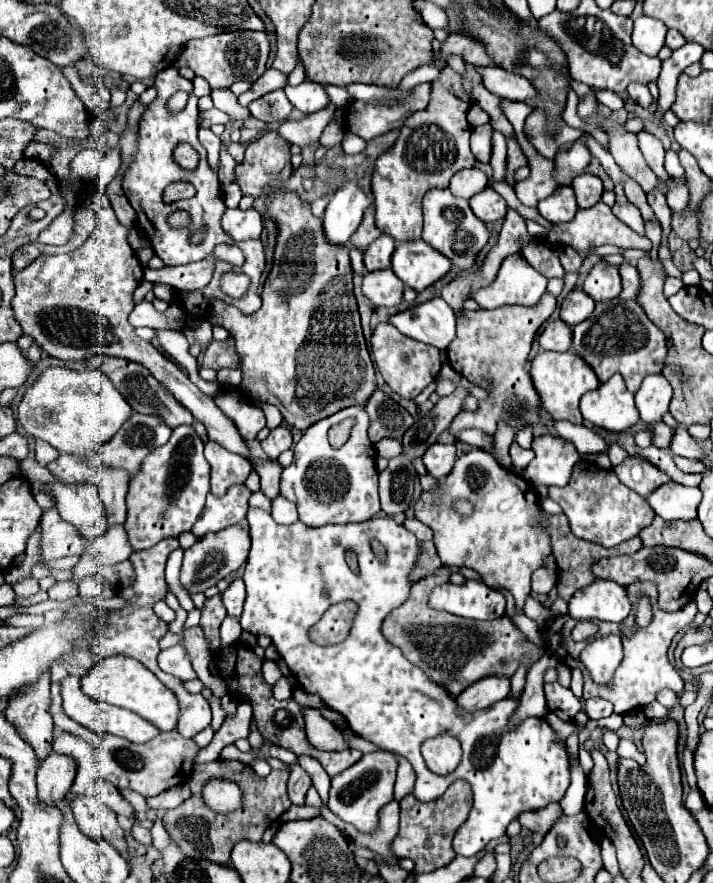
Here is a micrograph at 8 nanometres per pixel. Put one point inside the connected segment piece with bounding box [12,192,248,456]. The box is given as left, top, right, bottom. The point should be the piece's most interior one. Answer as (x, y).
(75, 306)

